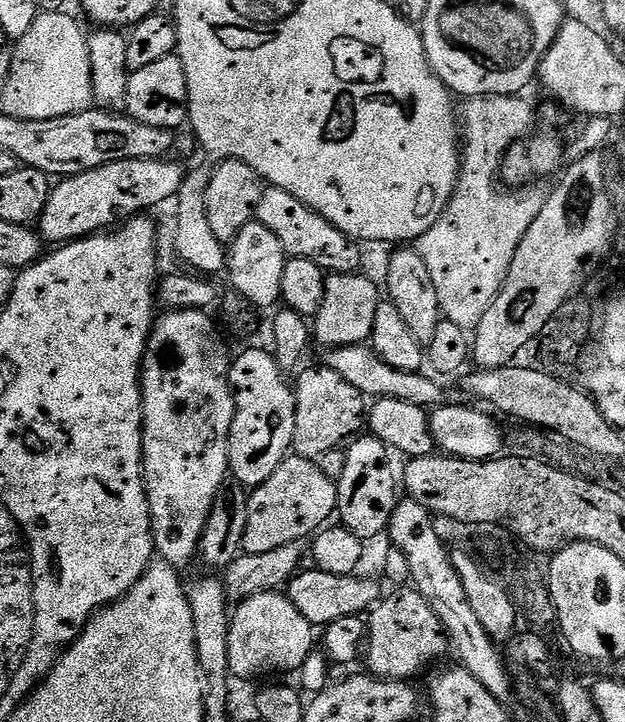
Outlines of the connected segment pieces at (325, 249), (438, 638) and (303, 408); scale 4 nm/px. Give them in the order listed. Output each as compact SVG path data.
M265 187L258 209L258 223L266 226L266 230L270 230L270 234L274 234L278 242L282 242L285 253L289 257L297 256L313 260L318 267L324 269L325 273L355 272L361 267L359 265L361 245L346 234L342 234L338 226L326 222L322 214L298 202L294 194L286 194L286 190Z
M408 590L397 591L397 596L385 595L366 616L367 671L380 680L411 681L411 676L442 659L444 648L446 652L446 633L435 610L419 592L404 591Z
M323 366L308 368L294 383L296 429L291 451L307 460L319 461L322 454L344 448L365 427L366 400L342 374Z

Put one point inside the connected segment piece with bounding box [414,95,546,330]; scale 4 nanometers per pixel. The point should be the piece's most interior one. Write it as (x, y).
(468, 251)

